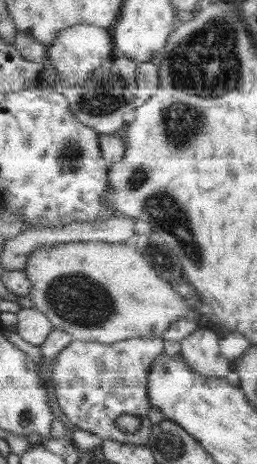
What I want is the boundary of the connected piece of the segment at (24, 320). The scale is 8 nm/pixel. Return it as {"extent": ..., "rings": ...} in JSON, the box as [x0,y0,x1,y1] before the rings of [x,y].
{"extent":[17,309,55,346],"rings":[[[22,309],[18,314],[17,333],[32,346],[42,346],[55,330],[50,319],[38,309]]]}

